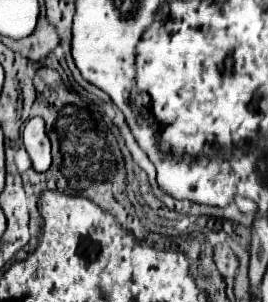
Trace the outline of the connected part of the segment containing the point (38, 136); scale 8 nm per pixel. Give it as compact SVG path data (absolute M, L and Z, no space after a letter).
M32 117L26 123L26 127L22 131L22 141L24 141L26 153L32 159L34 171L40 171L40 173L46 171L52 163L52 157L50 157L50 141L46 137L44 121L40 117Z

